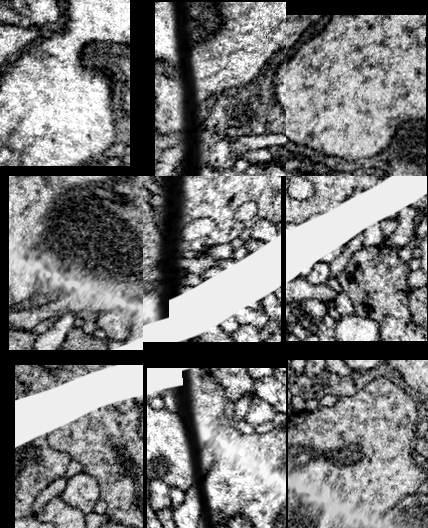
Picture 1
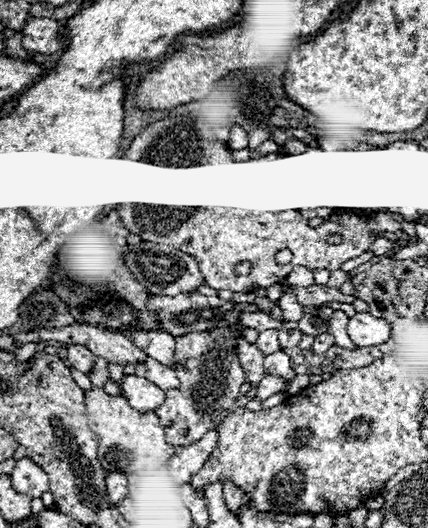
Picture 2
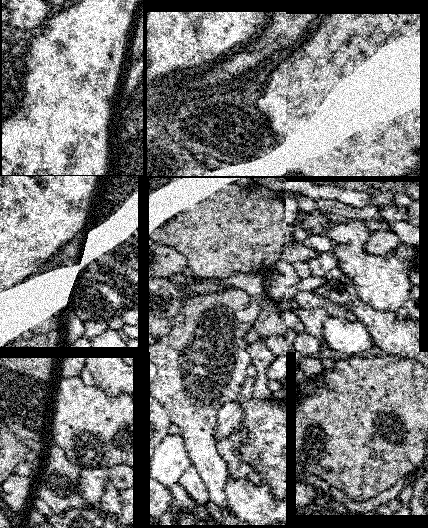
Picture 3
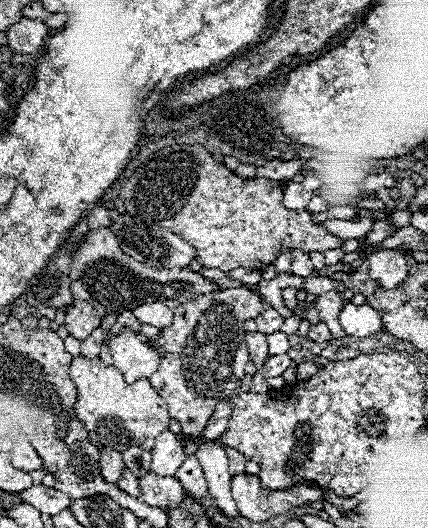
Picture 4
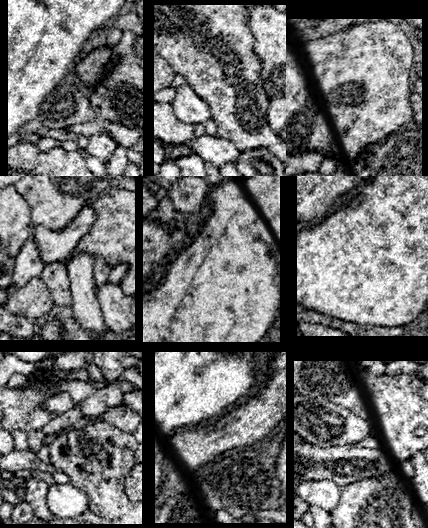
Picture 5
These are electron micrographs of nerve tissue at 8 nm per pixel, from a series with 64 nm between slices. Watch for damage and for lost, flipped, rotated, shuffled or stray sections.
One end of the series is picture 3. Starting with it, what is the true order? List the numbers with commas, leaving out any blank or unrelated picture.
3, 4, 5, 2, 1

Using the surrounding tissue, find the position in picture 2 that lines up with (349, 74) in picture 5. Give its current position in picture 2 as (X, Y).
(367, 406)

